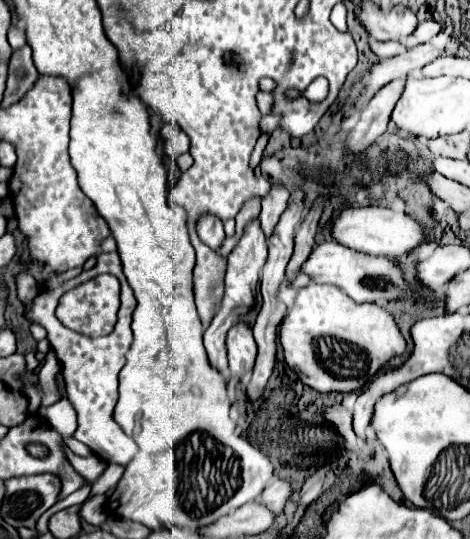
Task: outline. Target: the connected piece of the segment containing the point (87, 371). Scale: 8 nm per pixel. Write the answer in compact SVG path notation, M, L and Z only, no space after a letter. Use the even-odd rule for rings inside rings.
M111 252L100 253L96 267L80 273L78 277L74 277L70 281L64 281L62 285L58 285L54 289L42 289L34 297L30 309L26 309L26 313L24 313L24 317L30 323L38 323L48 331L48 341L52 343L54 353L56 353L58 361L64 367L64 375L68 377L68 383L66 383L68 385L68 399L70 399L70 403L74 405L74 409L78 413L78 429L74 433L74 439L86 443L104 461L118 463L118 465L126 465L138 453L136 441L132 441L132 437L128 437L114 421L114 407L116 407L116 401L118 401L118 373L126 363L124 353L132 343L131 323L136 304L133 291L123 273L120 257L117 252ZM101 273L111 273L119 279L121 283L121 304L114 331L104 339L92 339L92 337L86 337L82 333L76 333L76 331L64 327L56 319L54 309L56 309L58 297L62 293L66 293L68 289L72 289L72 287L76 287L76 285L80 285L80 283L84 283L84 281L88 281L88 279L92 279L92 277L96 277Z

